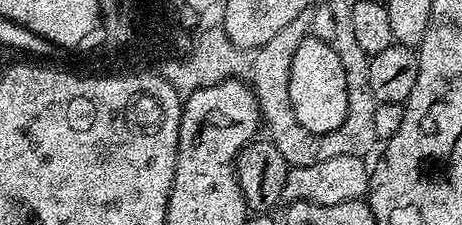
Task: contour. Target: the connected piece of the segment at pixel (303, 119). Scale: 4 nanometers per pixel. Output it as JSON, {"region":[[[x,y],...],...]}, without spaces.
{"region":[[[312,36],[303,39],[291,61],[289,94],[295,119],[307,132],[331,133],[343,124],[348,112],[348,82],[343,60],[332,44]]]}

